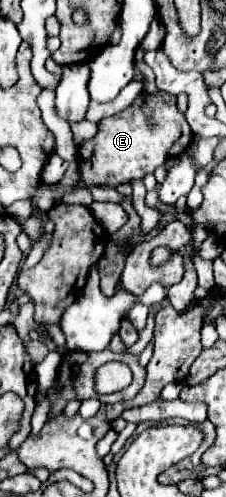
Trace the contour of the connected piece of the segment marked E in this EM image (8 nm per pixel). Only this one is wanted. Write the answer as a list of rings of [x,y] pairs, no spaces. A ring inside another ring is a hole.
[[[162,90],[158,94],[140,92],[124,112],[100,120],[98,128],[98,134],[78,148],[80,176],[88,186],[116,188],[118,184],[144,178],[164,164],[166,158],[180,156],[192,142],[192,130],[176,106],[176,96]],[[148,118],[156,122],[154,128],[148,126]]]

